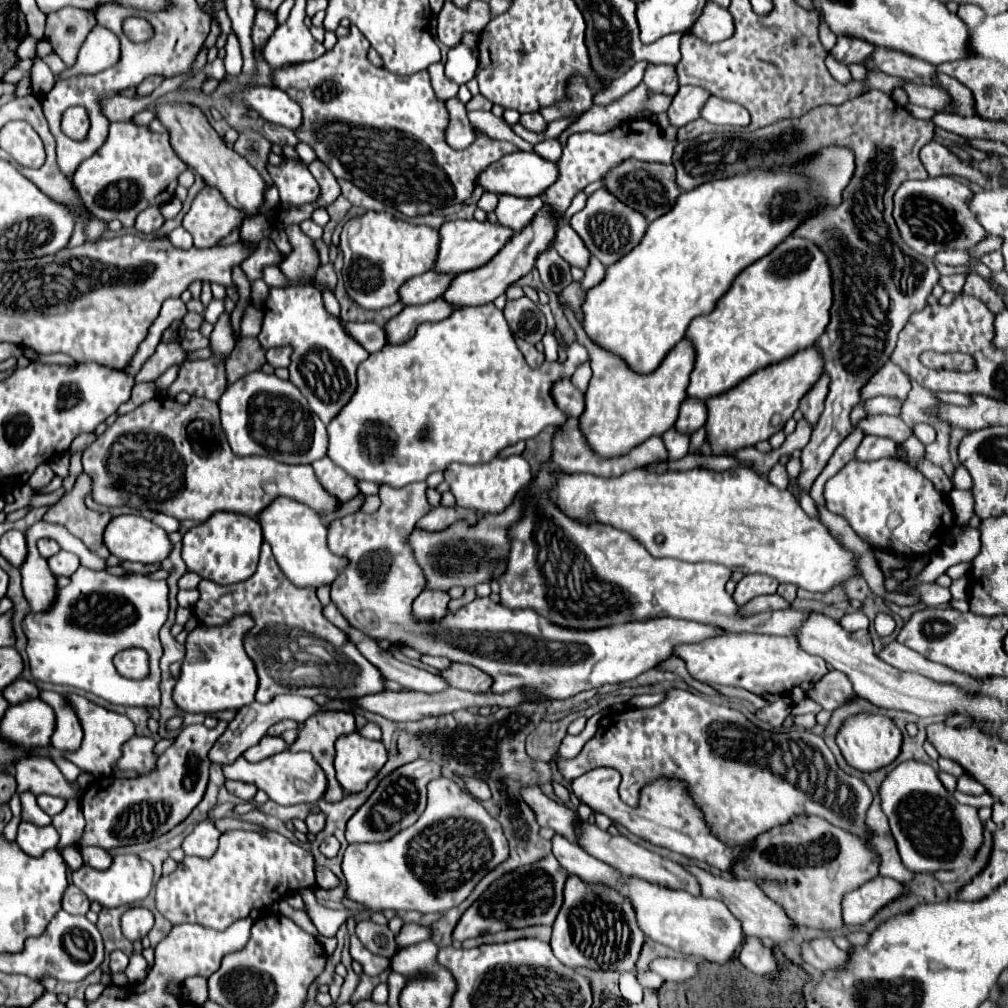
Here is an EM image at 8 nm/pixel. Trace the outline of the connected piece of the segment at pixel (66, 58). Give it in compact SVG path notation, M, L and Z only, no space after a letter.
M64 7L48 15L46 37L52 43L58 57L66 63L66 67L72 67L76 63L78 49L94 25L94 11L78 7Z

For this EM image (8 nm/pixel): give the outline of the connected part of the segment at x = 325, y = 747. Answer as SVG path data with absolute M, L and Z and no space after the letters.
M326 709L326 713L318 713L318 717L304 721L298 729L296 741L290 745L290 751L312 753L318 765L326 771L328 791L324 793L324 799L328 803L338 803L344 797L334 773L334 741L354 729L354 713L330 713L330 709Z

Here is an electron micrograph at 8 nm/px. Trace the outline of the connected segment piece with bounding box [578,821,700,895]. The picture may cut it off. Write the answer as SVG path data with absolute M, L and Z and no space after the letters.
M582 821L578 825L578 837L580 837L580 847L582 849L586 849L596 859L600 859L600 861L604 861L604 863L620 869L626 875L634 875L634 877L646 879L650 883L658 883L658 885L668 887L668 889L682 889L682 891L688 891L690 895L700 895L700 887L698 887L696 879L686 869L682 869L678 863L674 863L670 859L664 859L664 857L660 857L660 855L644 849L642 845L632 843L624 835L610 835L608 831L598 829L594 823Z

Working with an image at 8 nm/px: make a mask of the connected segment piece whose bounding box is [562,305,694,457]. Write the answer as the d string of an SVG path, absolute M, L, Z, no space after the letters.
M563 305L562 309L576 333L577 341L590 353L592 379L588 391L584 393L586 409L580 415L582 433L586 433L586 441L590 441L590 447L596 453L602 453L602 457L618 457L618 453L628 453L634 445L640 445L642 441L668 431L676 423L680 403L686 399L688 375L694 365L694 349L690 347L690 343L682 339L678 345L674 345L674 349L670 349L656 371L638 375L626 369L626 365L616 355L594 345L584 335L580 322L568 305Z

